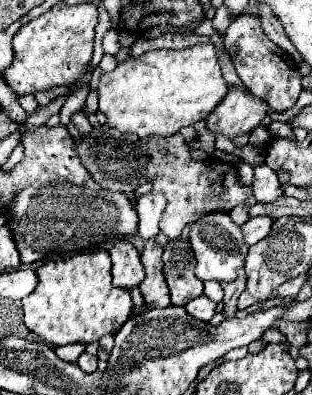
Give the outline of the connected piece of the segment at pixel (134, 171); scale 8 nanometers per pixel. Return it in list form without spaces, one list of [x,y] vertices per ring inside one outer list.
[[[92,130],[90,136],[84,136],[84,142],[78,144],[78,154],[84,162],[84,166],[88,168],[88,172],[92,174],[92,178],[102,186],[102,188],[108,188],[108,190],[114,190],[114,192],[124,192],[124,194],[132,194],[142,182],[154,178],[154,190],[162,190],[166,194],[166,200],[168,200],[168,206],[166,206],[166,212],[164,212],[164,224],[160,226],[160,230],[168,236],[168,238],[178,238],[182,228],[188,224],[188,222],[194,222],[198,214],[204,214],[204,212],[230,212],[234,206],[238,204],[254,204],[254,196],[250,192],[250,188],[244,188],[238,180],[238,174],[236,174],[236,168],[226,164],[226,162],[220,162],[220,160],[204,160],[204,162],[194,162],[188,154],[188,146],[184,142],[184,138],[180,134],[174,134],[174,136],[150,136],[146,140],[140,140],[136,134],[120,134],[116,130]]]

